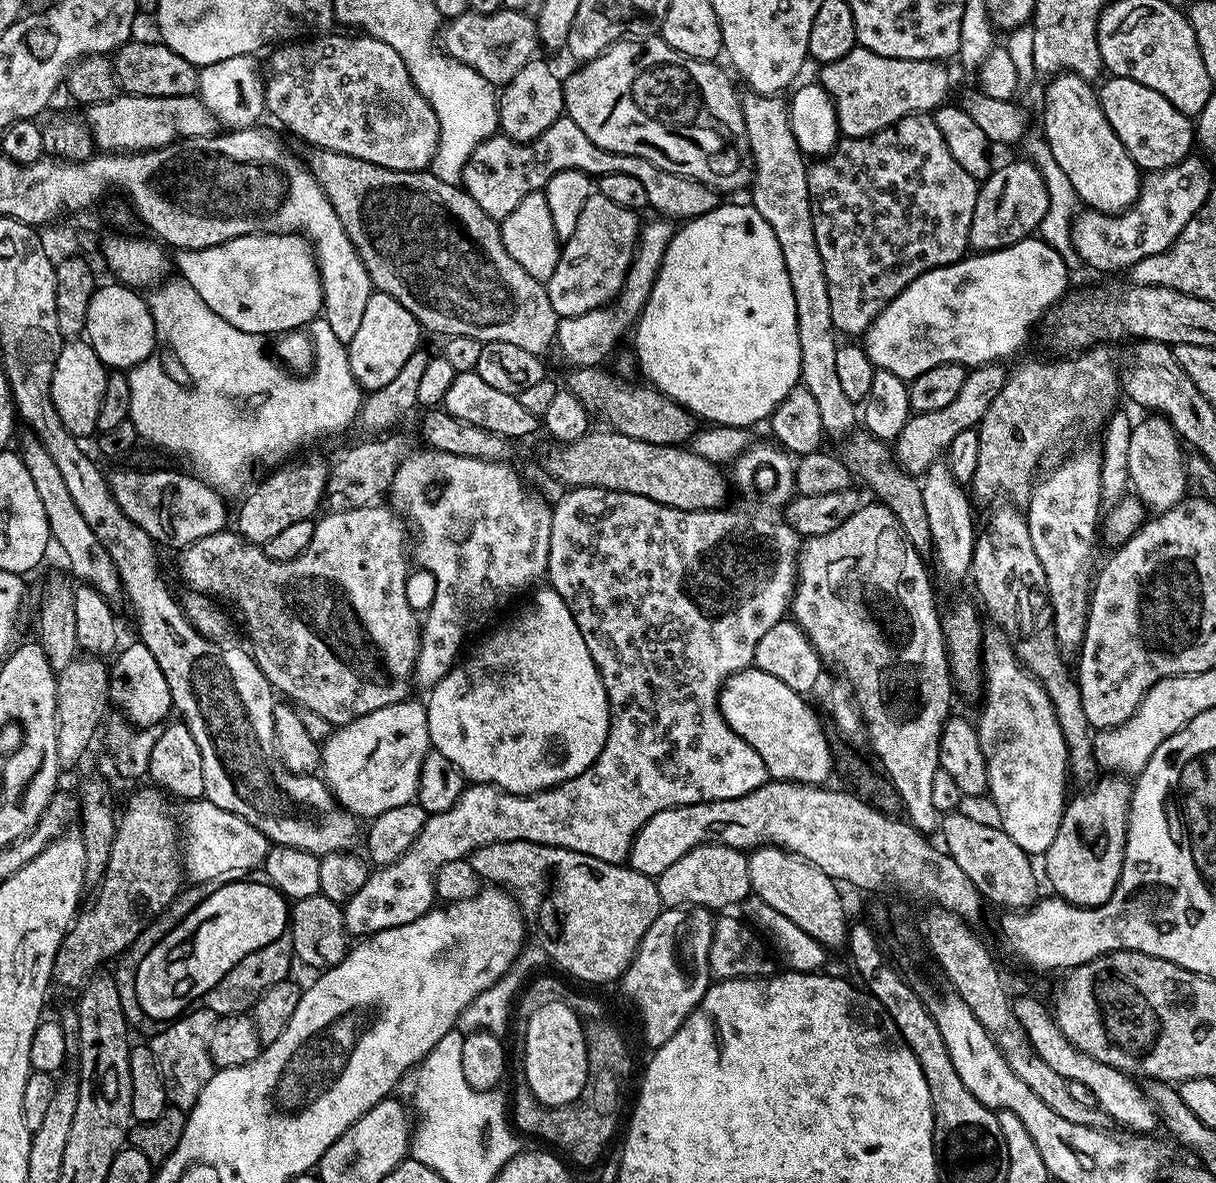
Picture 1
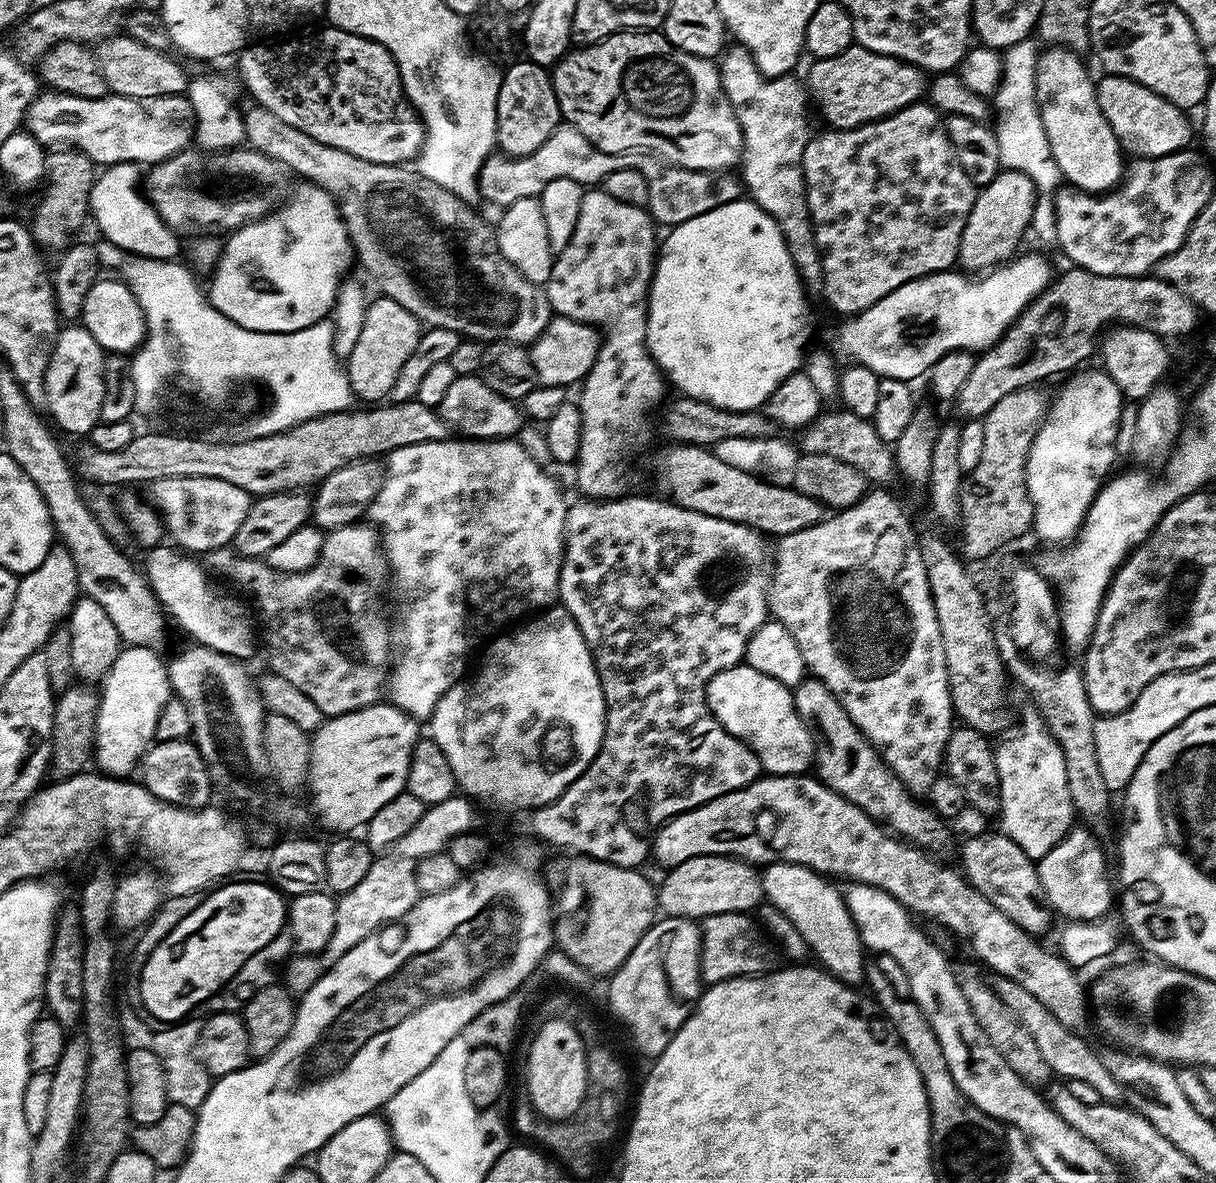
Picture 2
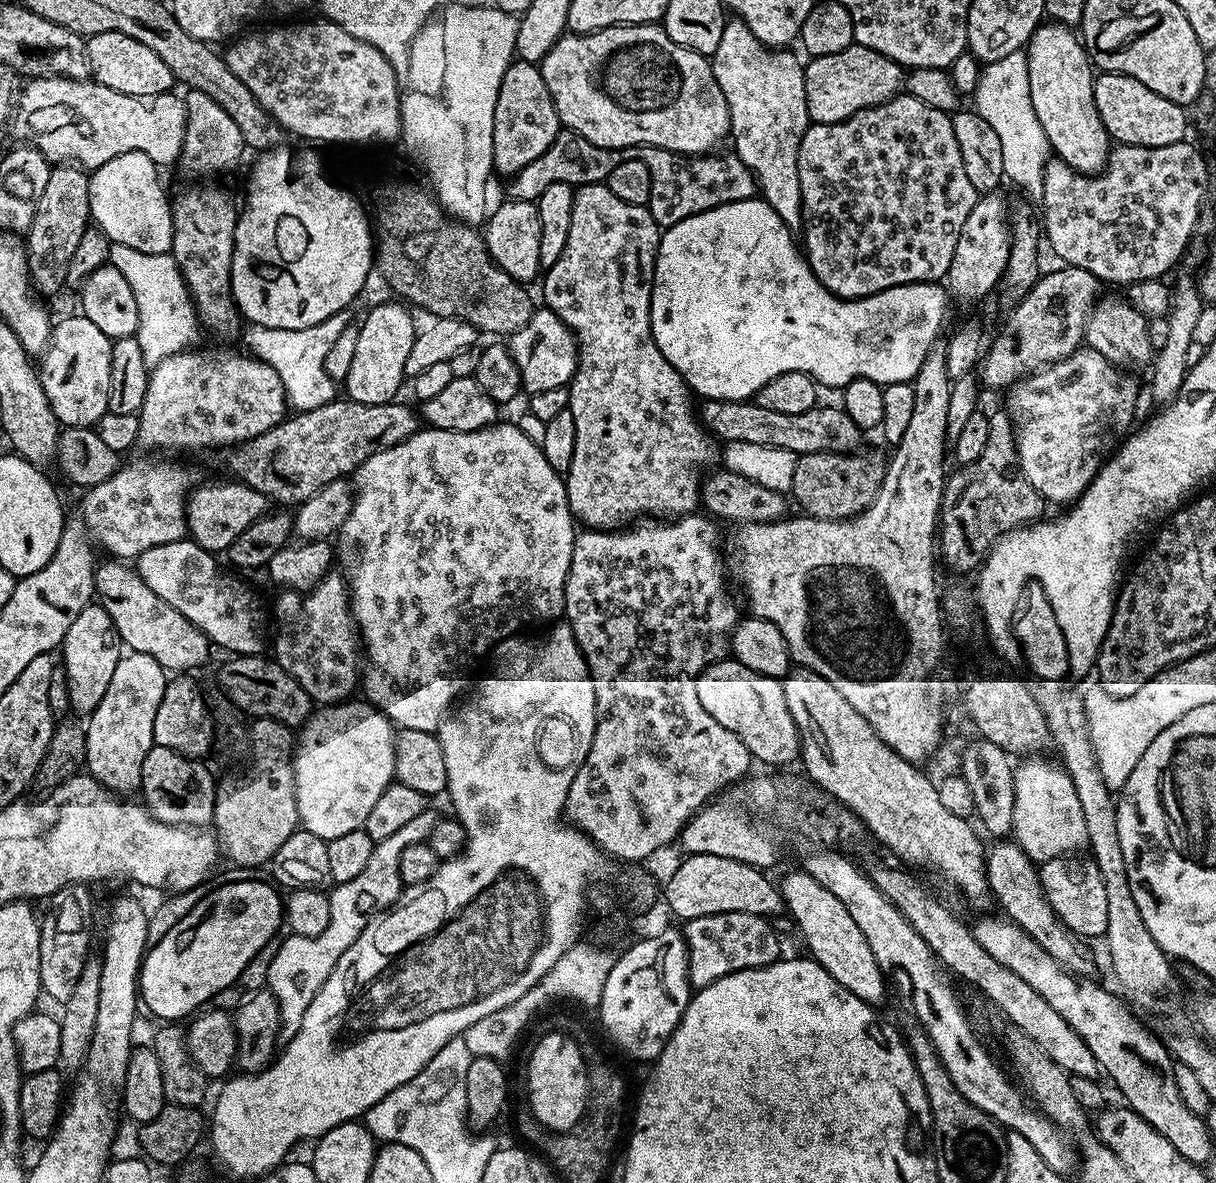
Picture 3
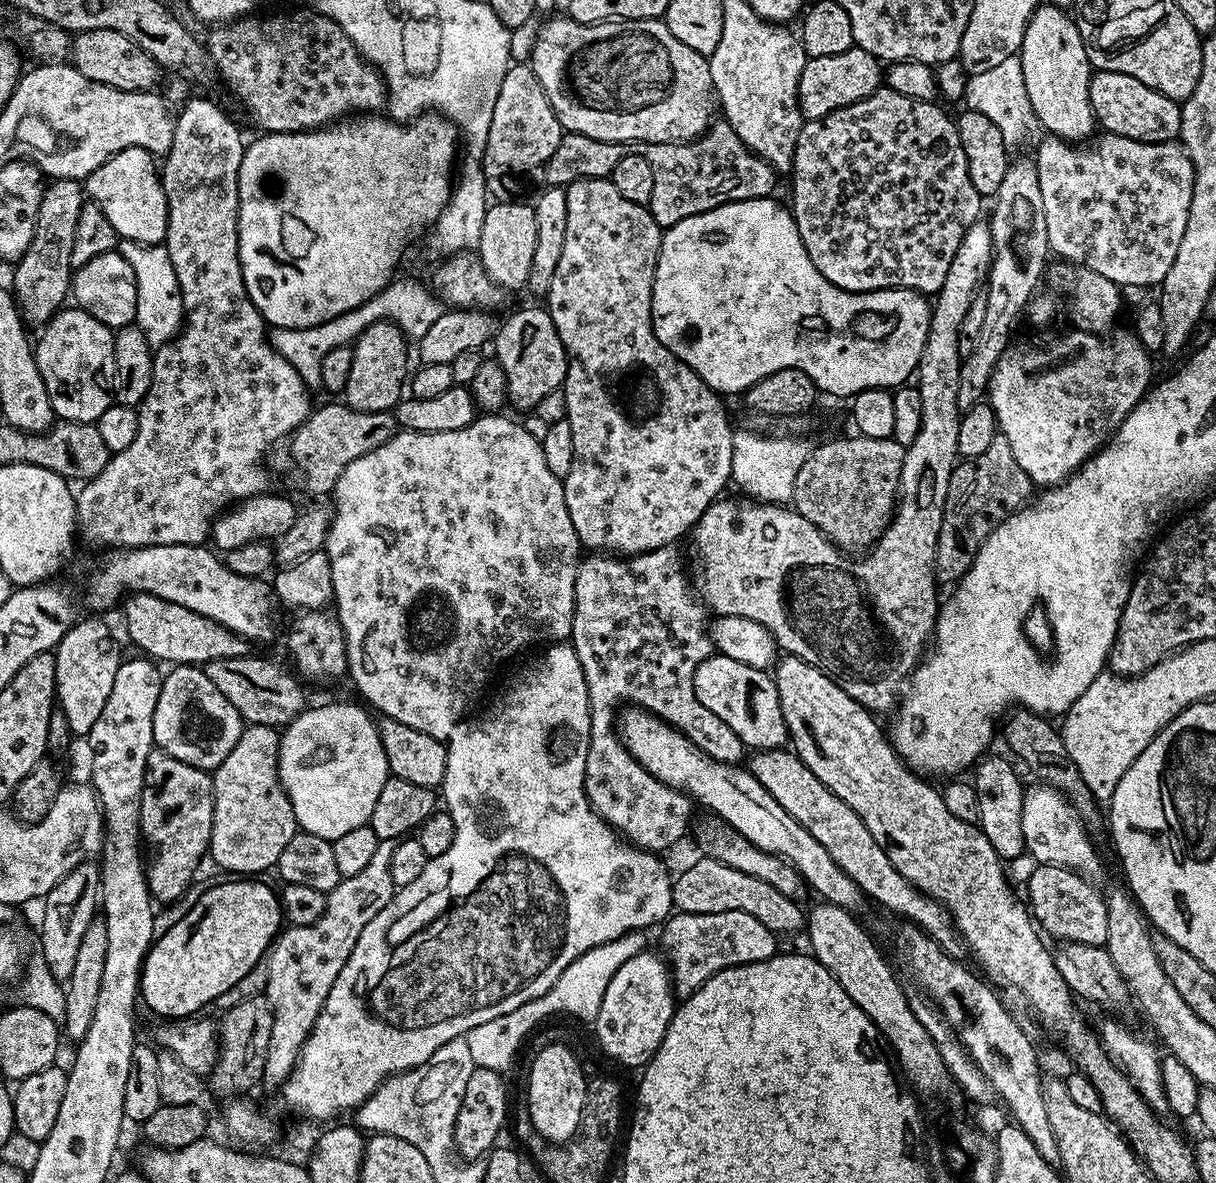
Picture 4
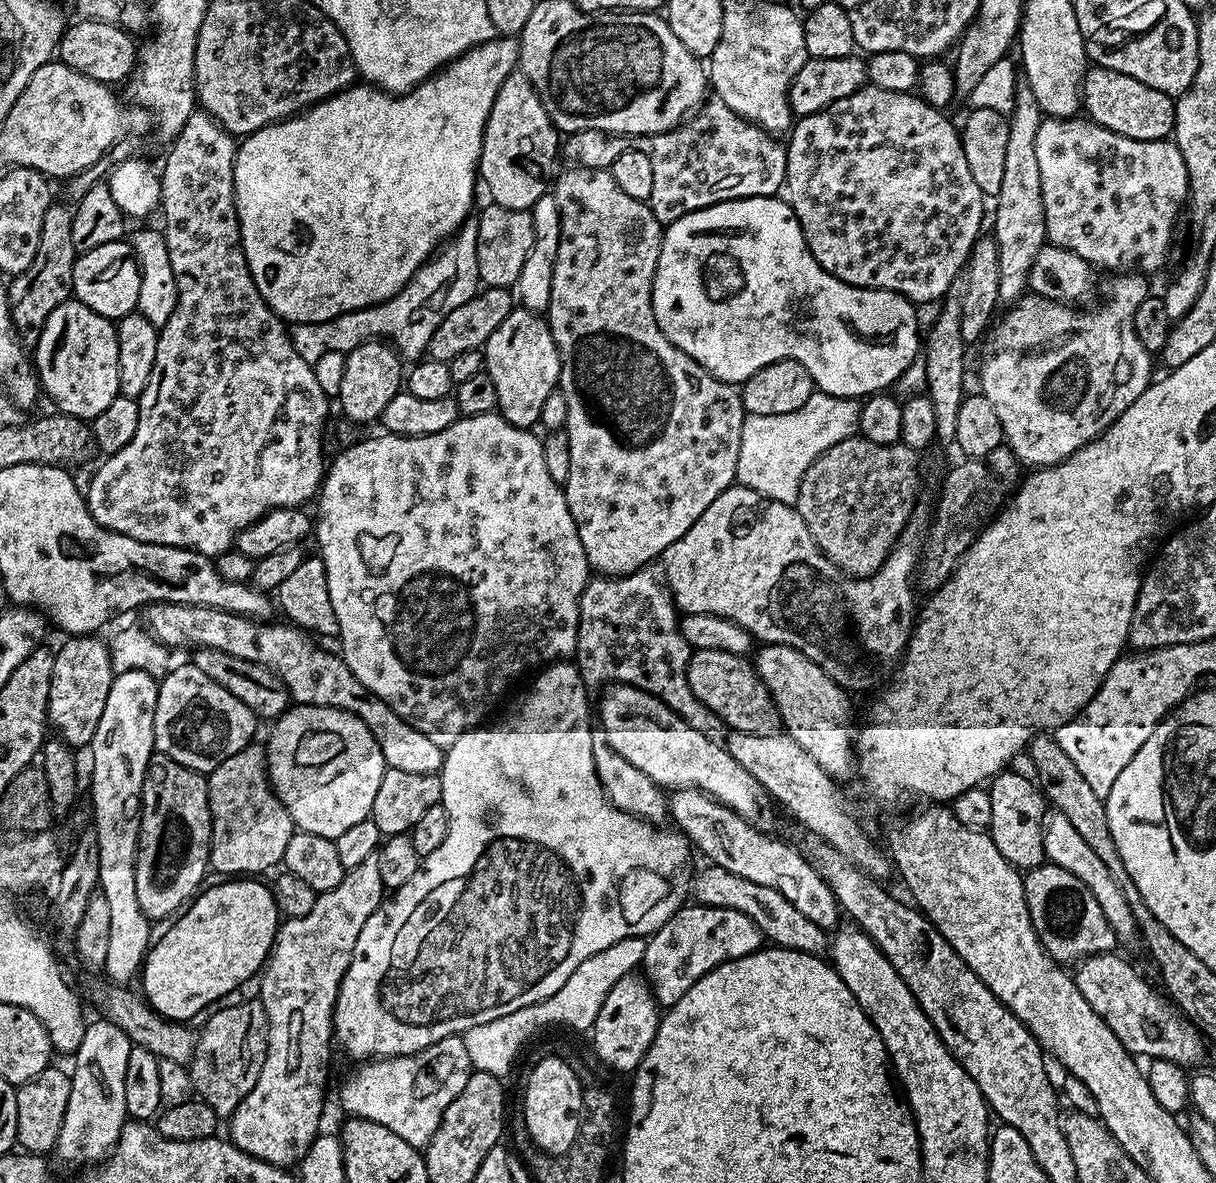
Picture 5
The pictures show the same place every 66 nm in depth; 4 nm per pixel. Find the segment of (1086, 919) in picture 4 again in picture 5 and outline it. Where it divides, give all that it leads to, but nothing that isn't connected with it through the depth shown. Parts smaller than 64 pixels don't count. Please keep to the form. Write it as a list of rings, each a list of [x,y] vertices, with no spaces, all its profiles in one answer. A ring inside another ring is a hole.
[[[1045,862],[1037,868],[1027,869],[1023,878],[1030,922],[1040,945],[1053,960],[1079,962],[1085,956],[1097,956],[1099,952],[1111,952],[1117,947],[1116,935],[1106,922],[1106,914],[1102,914],[1102,906],[1098,906],[1098,898],[1094,898],[1070,870]]]

